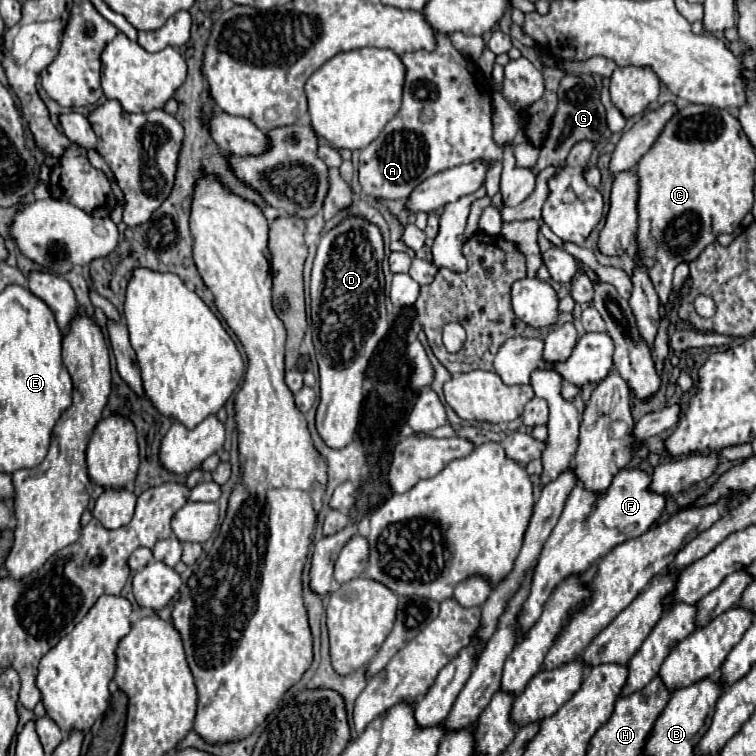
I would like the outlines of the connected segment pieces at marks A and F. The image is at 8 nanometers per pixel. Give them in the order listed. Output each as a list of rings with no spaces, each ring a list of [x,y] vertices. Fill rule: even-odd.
[[[442,33],[438,35],[438,47],[436,47],[436,51],[432,51],[432,53],[428,53],[428,51],[404,53],[400,59],[402,59],[402,63],[404,63],[404,67],[406,67],[402,107],[400,107],[400,111],[396,113],[396,117],[394,117],[392,121],[388,121],[388,125],[382,129],[382,133],[380,133],[368,147],[364,147],[364,149],[360,151],[360,185],[362,185],[362,191],[368,193],[368,195],[372,195],[372,197],[380,197],[380,199],[406,199],[406,197],[410,197],[410,193],[412,193],[422,181],[426,181],[428,177],[432,177],[432,175],[436,175],[436,173],[440,173],[440,171],[446,171],[446,169],[450,169],[450,167],[456,167],[456,165],[460,165],[460,163],[470,163],[470,161],[474,161],[474,159],[484,159],[484,161],[490,161],[490,169],[488,169],[486,175],[485,186],[487,189],[492,189],[492,194],[487,194],[492,198],[499,191],[503,151],[500,149],[500,145],[494,141],[494,137],[492,137],[492,93],[490,93],[490,85],[488,85],[486,77],[482,75],[482,71],[476,69],[474,63],[470,63],[464,55],[460,55],[460,53],[452,47],[448,35],[442,35]]]
[[[622,469],[604,493],[588,491],[582,485],[576,485],[572,489],[562,517],[552,529],[552,535],[548,537],[536,561],[530,597],[524,603],[524,611],[520,615],[522,631],[536,623],[546,599],[564,577],[588,571],[596,565],[600,557],[604,557],[616,545],[634,539],[636,535],[642,535],[662,515],[666,507],[666,497],[652,491],[650,483],[652,477],[644,469]]]

